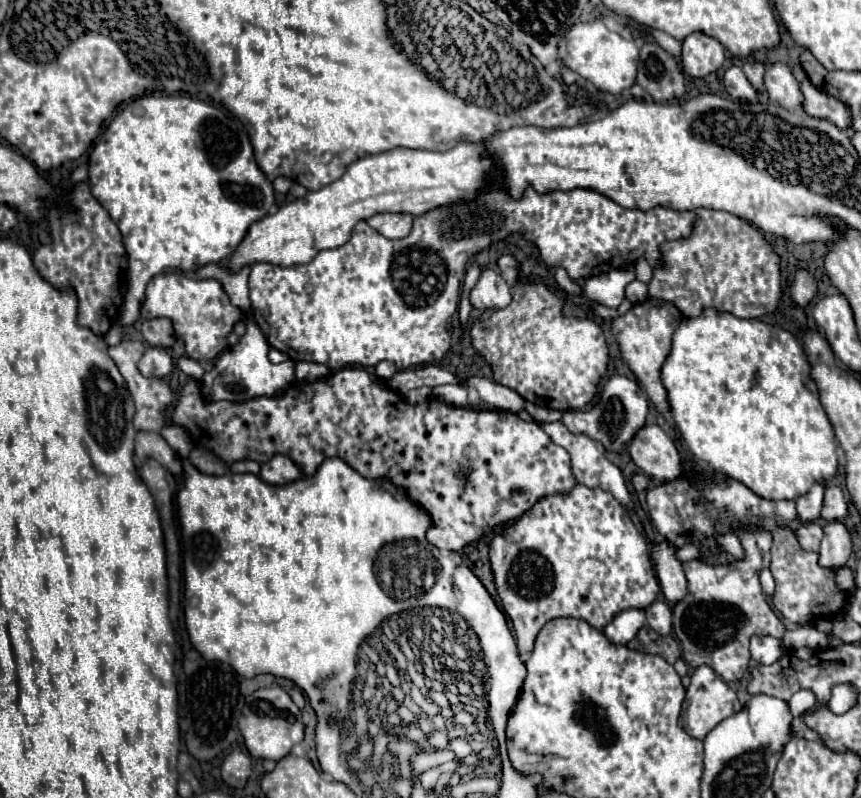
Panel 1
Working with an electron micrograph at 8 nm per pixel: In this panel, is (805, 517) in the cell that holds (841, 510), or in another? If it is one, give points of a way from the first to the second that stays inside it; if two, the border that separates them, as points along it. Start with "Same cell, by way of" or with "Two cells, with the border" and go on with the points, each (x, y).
Two cells, with the border (821, 521), (820, 515), (823, 507), (825, 484)

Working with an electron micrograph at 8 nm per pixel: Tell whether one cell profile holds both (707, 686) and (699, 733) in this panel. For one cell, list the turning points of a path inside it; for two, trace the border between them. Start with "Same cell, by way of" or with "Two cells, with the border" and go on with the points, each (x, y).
Same cell, by way of (712, 696), (709, 724)

